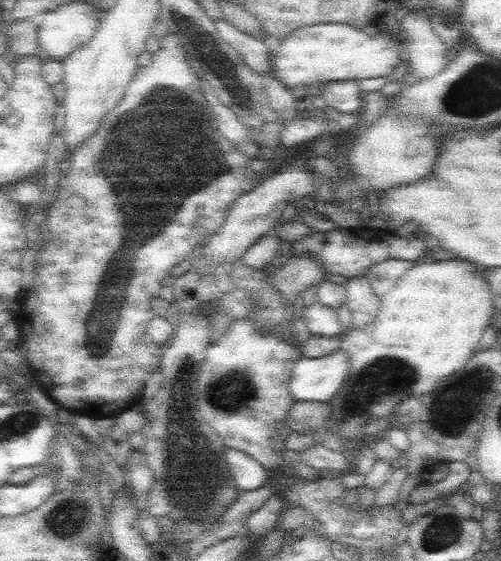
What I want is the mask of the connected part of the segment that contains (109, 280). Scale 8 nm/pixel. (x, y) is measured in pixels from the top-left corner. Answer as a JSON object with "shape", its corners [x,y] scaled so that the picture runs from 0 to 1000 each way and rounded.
{"shape":[[[335,55],[335,66],[319,70],[319,91],[307,94],[303,112],[275,127],[275,134],[251,155],[251,169],[240,176],[240,184],[208,209],[208,219],[196,226],[196,234],[180,248],[172,248],[144,280],[136,280],[136,291],[140,291],[136,308],[124,308],[116,319],[120,323],[116,348],[104,358],[104,369],[92,376],[92,401],[96,401],[100,426],[72,451],[72,472],[76,472],[72,494],[68,494],[68,501],[52,522],[52,533],[40,547],[44,561],[32,561],[32,576],[40,586],[40,608],[52,622],[64,679],[72,686],[80,686],[84,701],[96,704],[96,711],[104,711],[116,725],[124,725],[132,733],[160,736],[180,747],[204,747],[204,743],[232,747],[251,729],[259,729],[271,715],[279,715],[279,697],[287,690],[287,679],[303,665],[311,665],[319,654],[327,619],[299,608],[295,597],[287,597],[287,594],[291,594],[295,576],[319,558],[315,526],[323,515],[323,501],[331,494],[339,494],[339,483],[355,469],[383,462],[391,440],[403,440],[415,433],[415,426],[443,405],[467,358],[479,348],[491,348],[495,340],[503,340],[523,323],[523,316],[503,305],[503,283],[491,283],[475,266],[467,266],[467,258],[455,248],[447,248],[435,237],[427,194],[415,187],[415,180],[407,176],[407,169],[399,162],[395,123],[391,123],[391,116],[383,116],[371,105],[371,91],[367,91],[363,77],[355,73],[355,62],[347,62],[339,55]]]}

